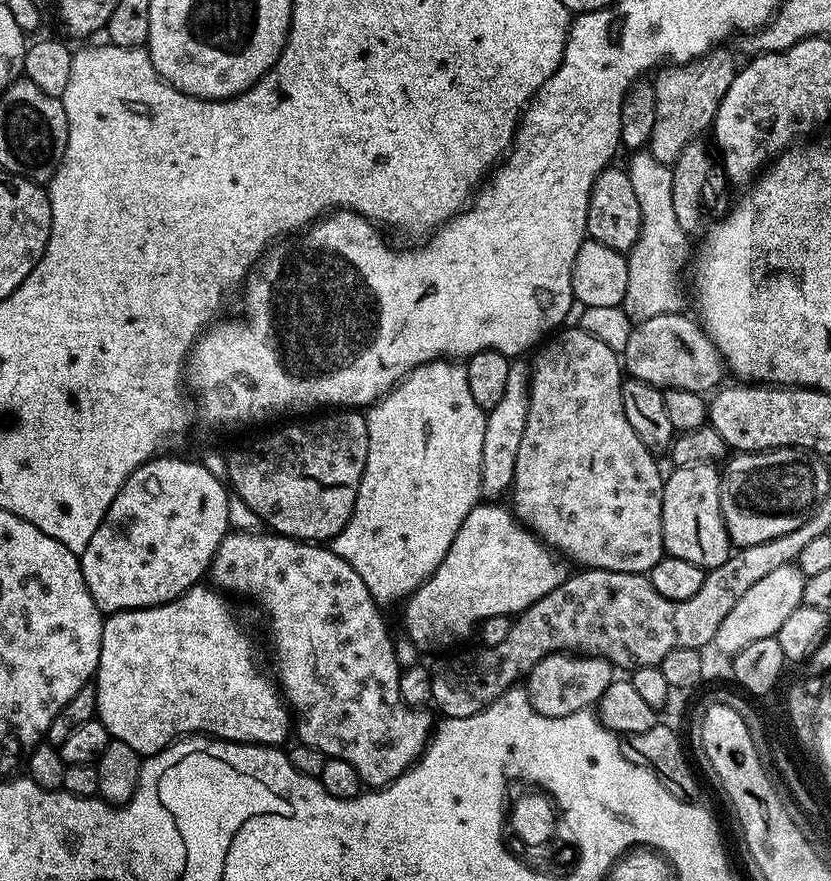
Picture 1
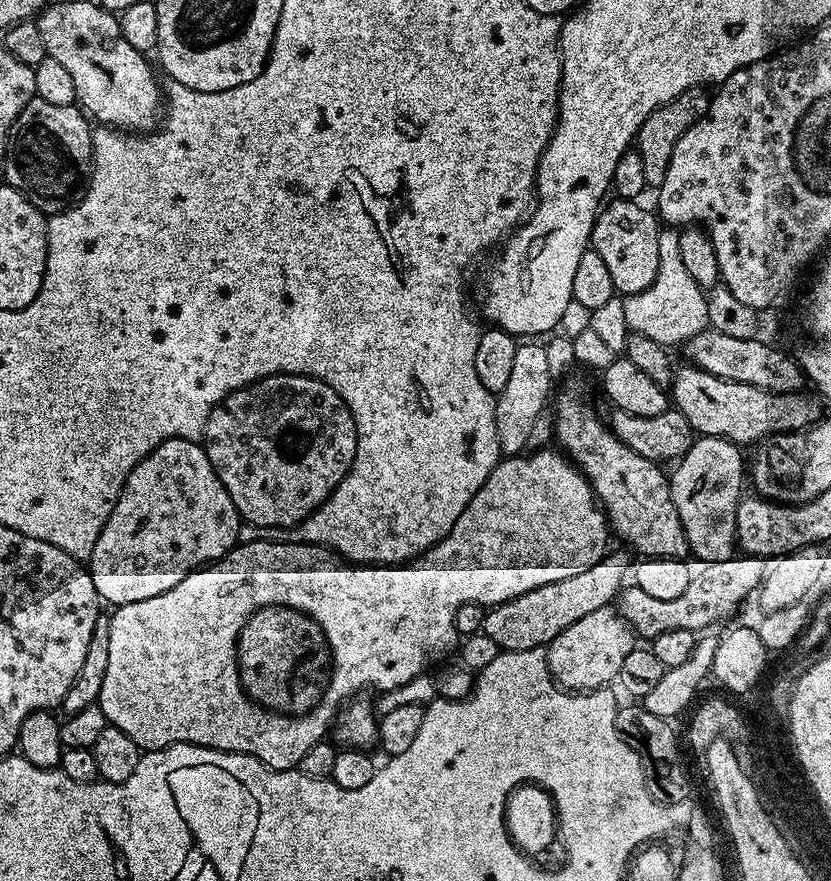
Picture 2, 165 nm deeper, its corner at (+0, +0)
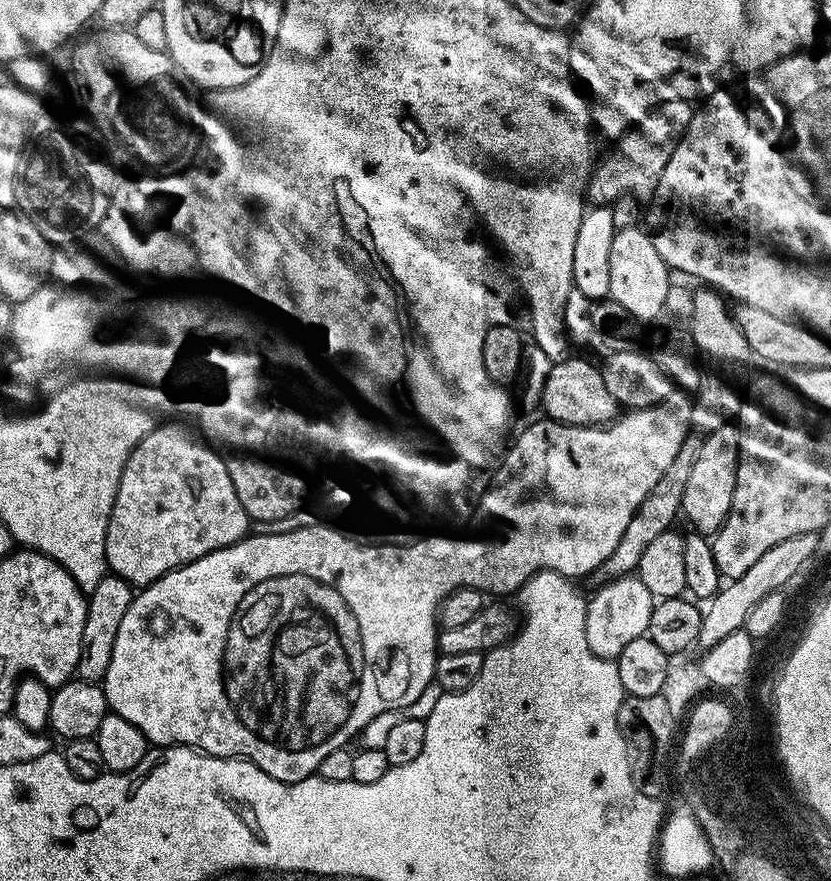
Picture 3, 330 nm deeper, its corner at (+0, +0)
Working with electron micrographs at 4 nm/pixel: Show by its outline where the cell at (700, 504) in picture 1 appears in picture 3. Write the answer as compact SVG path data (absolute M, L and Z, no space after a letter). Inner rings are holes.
M729 422L714 430L714 434L710 434L706 442L702 442L702 450L698 450L698 458L694 462L694 471L690 474L690 482L686 482L682 516L692 523L691 527L701 536L711 537L715 534L730 514L730 502L736 481L739 437L739 427Z

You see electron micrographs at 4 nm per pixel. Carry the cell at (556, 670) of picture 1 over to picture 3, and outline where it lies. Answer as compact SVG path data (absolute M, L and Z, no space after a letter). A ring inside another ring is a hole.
M636 574L611 580L608 584L599 585L595 591L587 601L586 642L598 658L615 660L622 654L622 650L626 650L629 642L634 642L634 638L647 633L650 614L657 601L650 594L650 590L642 586L640 577Z

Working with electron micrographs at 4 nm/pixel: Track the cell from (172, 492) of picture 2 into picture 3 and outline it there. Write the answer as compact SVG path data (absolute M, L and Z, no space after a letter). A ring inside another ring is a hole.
M165 422L154 430L150 430L150 434L146 434L146 438L142 438L142 442L138 442L138 446L134 446L134 450L122 470L122 478L118 482L118 494L114 498L114 506L108 519L108 529L104 539L104 558L111 575L120 576L127 584L133 586L152 584L168 572L174 571L175 568L181 568L184 564L194 562L214 550L222 550L226 546L236 544L249 535L250 521L248 515L246 510L242 510L242 502L238 502L238 494L234 494L234 486L230 482L230 476L226 474L224 464L220 461L220 455L212 451L211 447L195 431L192 433L184 424L187 423Z

